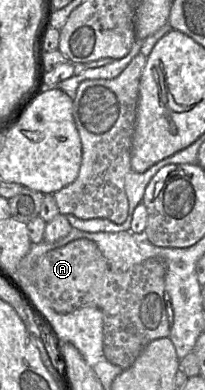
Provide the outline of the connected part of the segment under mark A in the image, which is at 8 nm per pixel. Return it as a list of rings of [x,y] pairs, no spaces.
[[[81,238],[73,240],[57,249],[51,249],[32,261],[30,268],[30,283],[50,302],[51,307],[58,313],[70,313],[83,307],[96,307],[103,314],[103,352],[106,359],[114,365],[126,369],[130,367],[136,358],[141,354],[147,344],[155,339],[169,337],[174,322],[173,307],[169,294],[166,292],[165,275],[167,273],[167,263],[161,257],[150,257],[139,264],[132,266],[125,272],[111,271],[105,257],[101,253],[97,244],[89,239]]]

